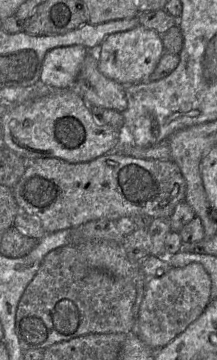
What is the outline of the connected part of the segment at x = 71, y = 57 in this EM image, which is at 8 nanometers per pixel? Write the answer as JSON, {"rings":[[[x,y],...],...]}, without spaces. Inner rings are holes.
{"rings":[[[82,45],[57,47],[44,57],[40,80],[55,90],[74,86],[89,50]]]}

